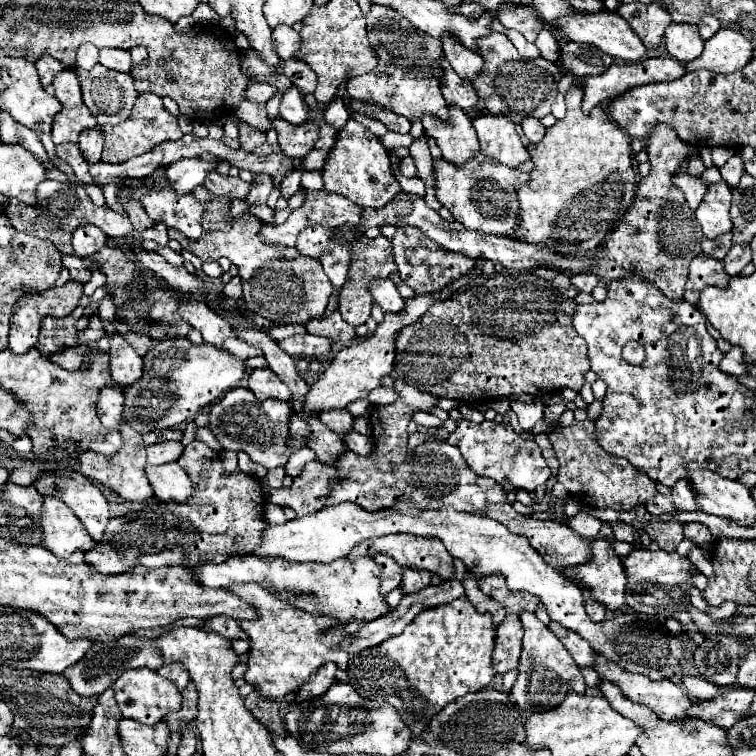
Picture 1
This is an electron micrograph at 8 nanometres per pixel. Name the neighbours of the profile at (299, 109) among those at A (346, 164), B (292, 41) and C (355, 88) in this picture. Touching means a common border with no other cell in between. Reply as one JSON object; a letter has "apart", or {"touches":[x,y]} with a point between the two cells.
{"A":"apart","B":"apart","C":"apart"}

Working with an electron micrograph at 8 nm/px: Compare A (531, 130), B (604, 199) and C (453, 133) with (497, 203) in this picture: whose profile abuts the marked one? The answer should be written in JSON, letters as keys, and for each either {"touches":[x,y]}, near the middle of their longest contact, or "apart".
{"A":"apart","B":{"touches":[518,203]},"C":{"touches":[459,163]}}

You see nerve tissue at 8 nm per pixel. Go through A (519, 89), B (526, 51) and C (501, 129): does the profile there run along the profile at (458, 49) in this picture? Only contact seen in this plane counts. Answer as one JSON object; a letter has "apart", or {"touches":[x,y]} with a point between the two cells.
{"A":{"touches":[482,64]},"B":"apart","C":"apart"}

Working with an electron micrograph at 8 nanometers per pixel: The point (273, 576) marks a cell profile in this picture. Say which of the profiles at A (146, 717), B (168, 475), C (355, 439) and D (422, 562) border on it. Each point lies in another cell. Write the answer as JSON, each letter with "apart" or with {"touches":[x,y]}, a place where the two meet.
{"A":"apart","B":"apart","C":"apart","D":{"touches":[358,558]}}

